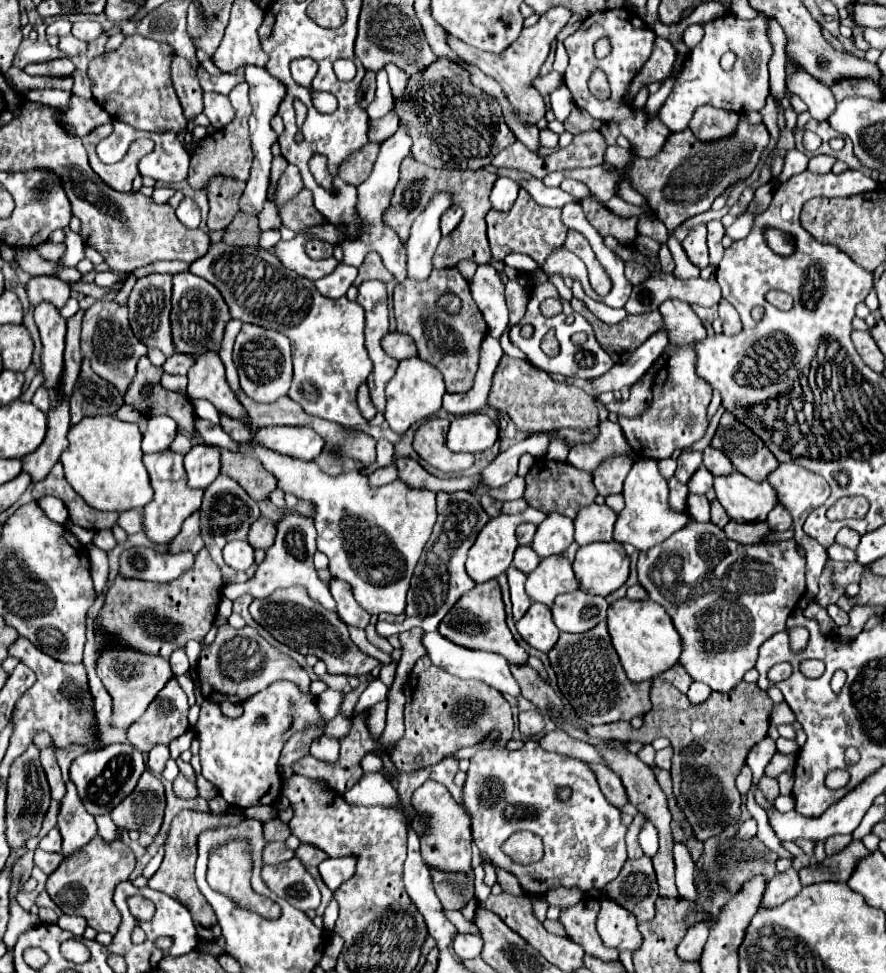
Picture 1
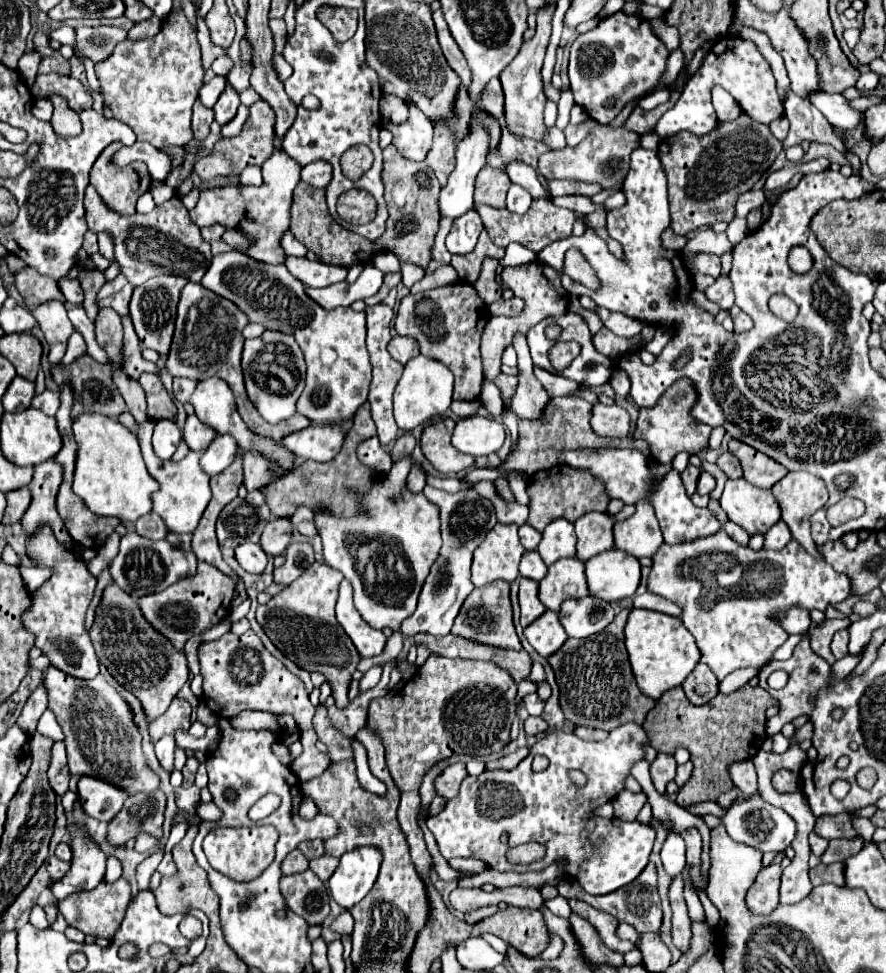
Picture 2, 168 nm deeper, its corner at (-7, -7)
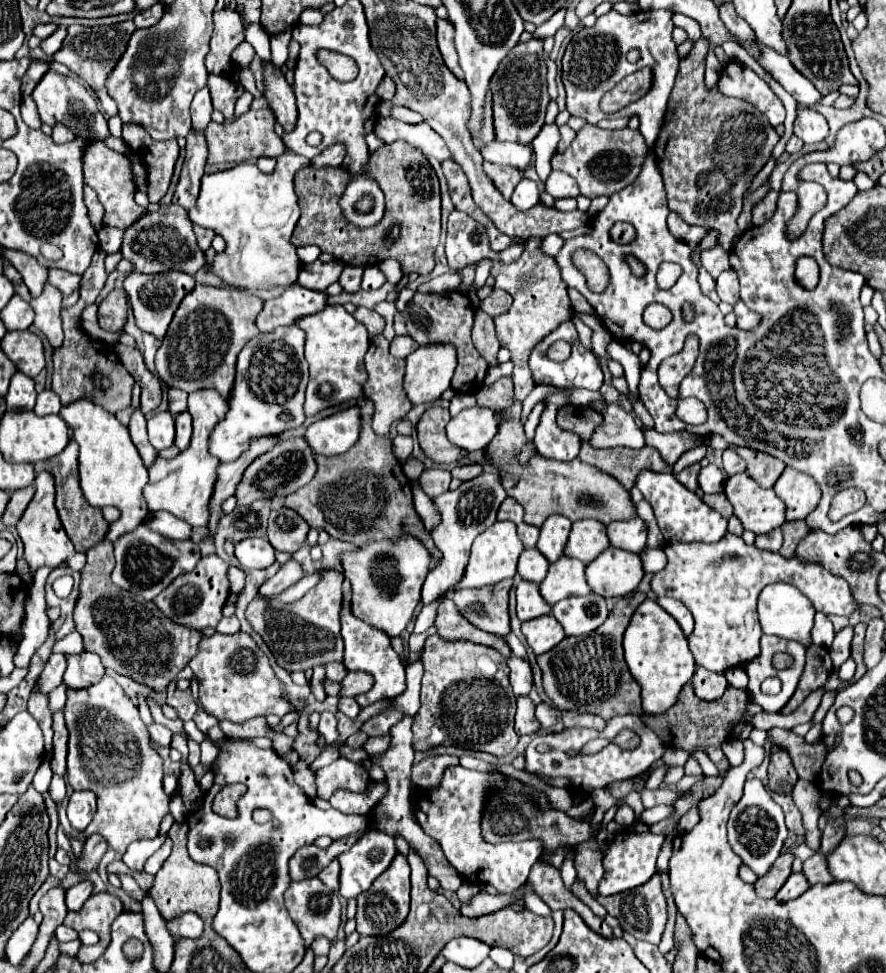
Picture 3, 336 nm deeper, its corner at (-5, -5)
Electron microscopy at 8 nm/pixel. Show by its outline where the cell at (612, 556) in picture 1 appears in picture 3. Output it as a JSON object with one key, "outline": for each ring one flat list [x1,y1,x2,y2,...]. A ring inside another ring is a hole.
{"outline":[[607,548,597,560,587,566,587,582,595,594,627,596,643,578,643,566,639,554]]}

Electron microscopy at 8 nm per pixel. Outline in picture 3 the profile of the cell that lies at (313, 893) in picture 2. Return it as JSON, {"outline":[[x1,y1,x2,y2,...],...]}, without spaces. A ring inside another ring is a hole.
{"outline":[[307,878,301,882,291,882,289,888,285,890,285,908,295,920,305,944,309,946,315,936,325,936,329,940,335,940,337,930,339,930,339,916,341,916,341,906,339,906,339,896,331,892,319,878]]}

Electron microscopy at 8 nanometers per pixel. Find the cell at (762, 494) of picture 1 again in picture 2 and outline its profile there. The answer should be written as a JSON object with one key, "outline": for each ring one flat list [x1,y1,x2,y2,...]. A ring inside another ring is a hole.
{"outline":[[745,478,727,480,719,502,729,520,749,534,765,534,781,520,781,508,771,490,757,488]]}

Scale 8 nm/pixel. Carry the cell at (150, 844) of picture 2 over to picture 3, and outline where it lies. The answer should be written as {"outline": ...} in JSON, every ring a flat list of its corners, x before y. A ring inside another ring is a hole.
{"outline":[[103,676,101,682,73,690,67,688,67,702,63,708,65,724,69,730,69,754,67,754,67,780,73,790,93,790,99,796,99,808,93,822,85,828,85,834,91,836,99,832,105,836,111,848,119,854,135,840,155,838,163,816,169,814,169,796,163,792,163,770,159,754,149,746,149,732,139,718,137,706,123,692,123,688,109,676]]}

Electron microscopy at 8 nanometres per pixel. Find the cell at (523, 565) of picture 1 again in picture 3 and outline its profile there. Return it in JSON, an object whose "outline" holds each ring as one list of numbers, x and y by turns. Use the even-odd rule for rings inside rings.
{"outline":[[537,548,521,552,517,572,519,572,519,576,523,580,539,584,547,576,547,568,549,568,549,562,547,562,547,558]]}

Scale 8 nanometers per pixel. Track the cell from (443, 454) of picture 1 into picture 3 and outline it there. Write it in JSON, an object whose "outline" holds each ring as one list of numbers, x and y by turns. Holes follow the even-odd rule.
{"outline":[[431,406,425,410,417,424,417,438,421,450,437,464,453,464,467,456,463,448,453,446,445,436,445,426,451,420,449,410,441,406]]}

